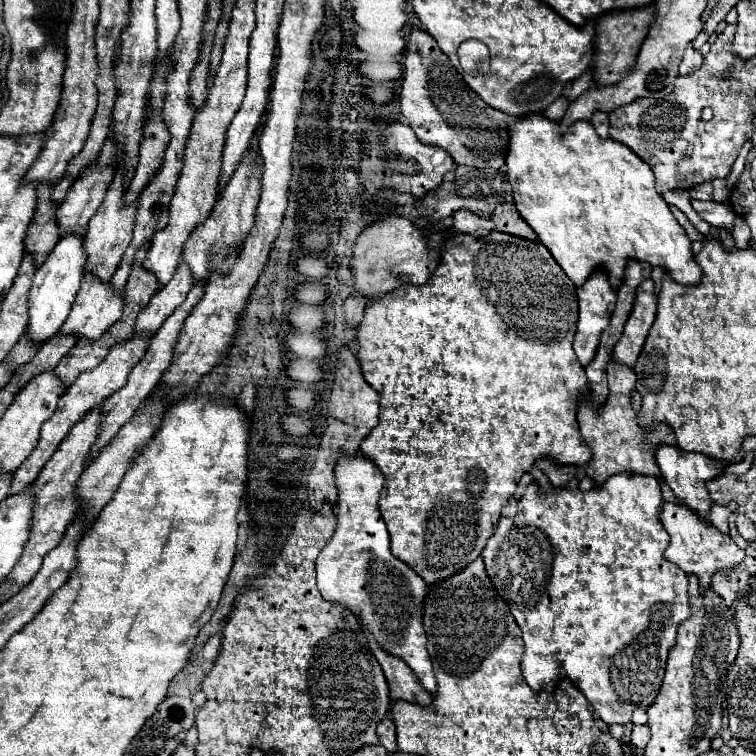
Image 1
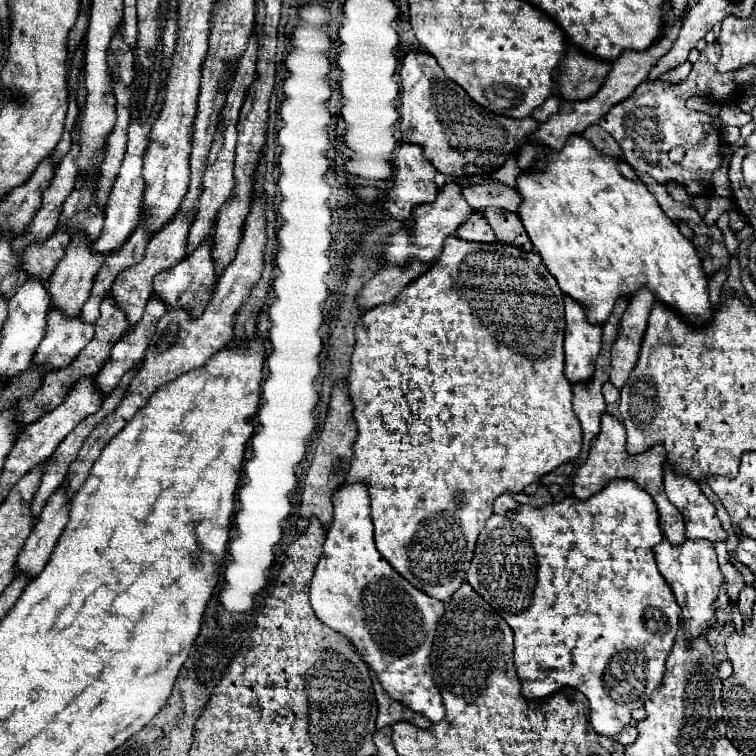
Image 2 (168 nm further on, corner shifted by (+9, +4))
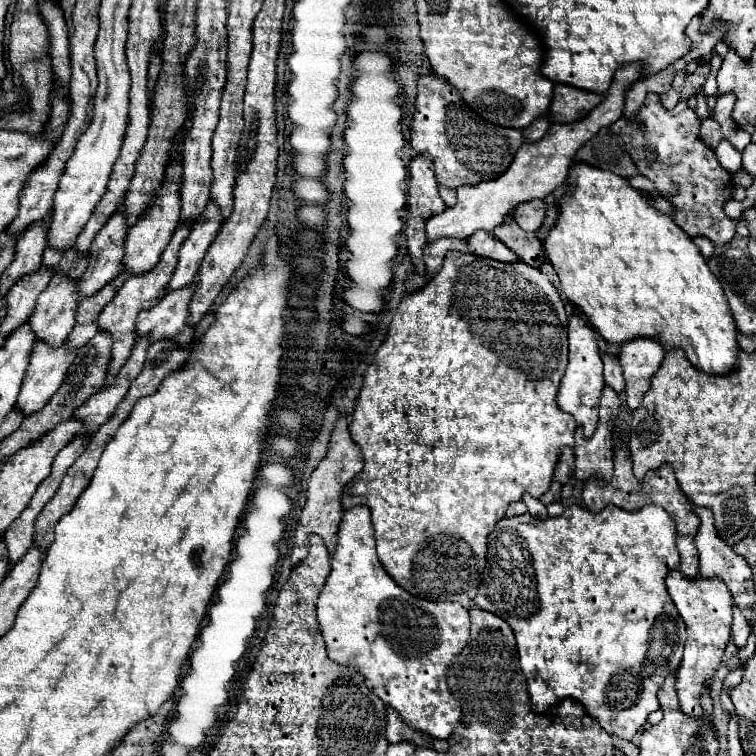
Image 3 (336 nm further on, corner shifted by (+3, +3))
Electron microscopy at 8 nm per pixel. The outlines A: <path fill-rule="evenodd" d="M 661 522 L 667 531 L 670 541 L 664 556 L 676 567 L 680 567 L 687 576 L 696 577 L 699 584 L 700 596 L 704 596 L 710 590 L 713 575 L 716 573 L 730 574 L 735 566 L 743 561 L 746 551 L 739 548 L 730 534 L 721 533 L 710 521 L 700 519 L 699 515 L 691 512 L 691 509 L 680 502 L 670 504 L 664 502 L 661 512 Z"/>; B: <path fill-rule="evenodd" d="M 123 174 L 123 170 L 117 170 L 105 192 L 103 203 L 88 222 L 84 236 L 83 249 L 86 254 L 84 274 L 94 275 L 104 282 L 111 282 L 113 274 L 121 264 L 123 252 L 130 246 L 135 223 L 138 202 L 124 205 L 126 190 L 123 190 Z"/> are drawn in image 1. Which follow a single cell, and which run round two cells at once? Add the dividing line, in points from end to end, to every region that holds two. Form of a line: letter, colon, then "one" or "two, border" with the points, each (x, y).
A: one
B: one

